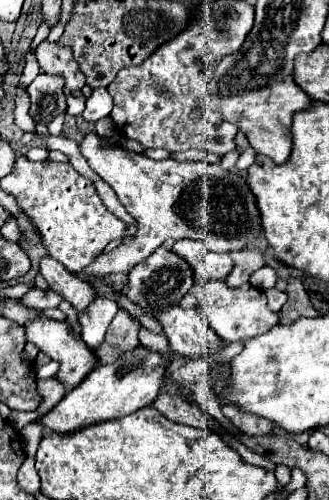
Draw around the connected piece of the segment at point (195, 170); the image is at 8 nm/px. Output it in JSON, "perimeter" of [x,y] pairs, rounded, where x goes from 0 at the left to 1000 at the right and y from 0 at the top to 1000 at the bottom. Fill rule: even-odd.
{"perimeter":[[[258,266],[240,298],[271,334],[356,386],[374,414],[416,438],[410,482],[398,490],[368,490],[325,510],[301,510],[277,530],[228,546],[246,562],[271,566],[283,554],[319,558],[337,542],[386,546],[508,478],[605,478],[629,498],[696,506],[769,490],[793,470],[787,426],[739,346],[702,346],[623,322],[465,322],[429,306],[398,306],[374,294],[319,286],[295,266]]]}

